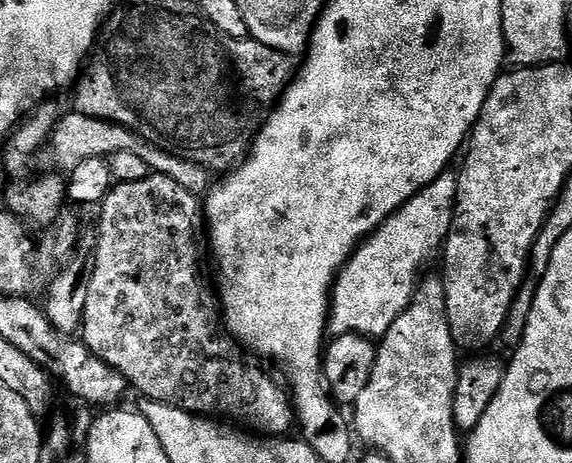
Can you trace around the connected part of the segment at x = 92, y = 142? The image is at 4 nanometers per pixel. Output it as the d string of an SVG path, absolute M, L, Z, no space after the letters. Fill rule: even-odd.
M89 111L69 113L66 117L64 114L58 120L56 128L53 129L53 134L49 136L43 155L46 155L55 168L62 169L62 171L57 171L68 175L75 167L79 167L79 163L96 157L108 159L111 155L115 155L115 151L131 151L131 155L139 155L139 159L143 159L143 163L147 163L149 170L175 179L175 183L179 183L179 187L187 187L187 191L192 193L201 195L210 188L211 173L204 165L190 161L189 158L180 156L168 148L142 137L141 134L133 132L125 125L117 125L113 121L99 119Z

